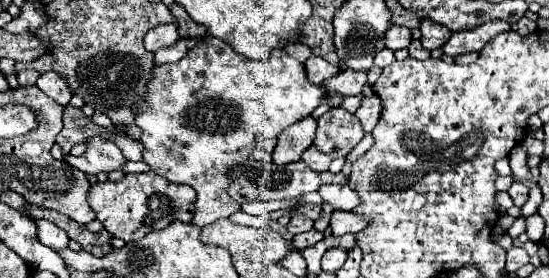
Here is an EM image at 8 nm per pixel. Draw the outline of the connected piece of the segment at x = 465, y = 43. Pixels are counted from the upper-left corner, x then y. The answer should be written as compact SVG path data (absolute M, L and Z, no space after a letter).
M491 20L475 30L453 32L451 40L443 46L443 52L449 56L457 56L457 54L465 54L465 52L479 52L493 36L497 36L501 32L509 32L509 30L511 30L511 26L507 22Z

